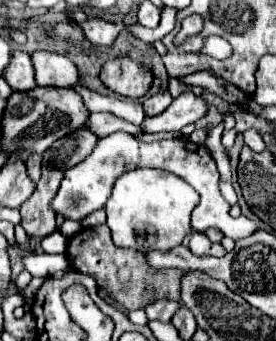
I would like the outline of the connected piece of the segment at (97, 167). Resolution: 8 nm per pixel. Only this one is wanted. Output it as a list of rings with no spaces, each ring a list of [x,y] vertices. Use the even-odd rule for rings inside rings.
[[[114,132],[106,138],[100,138],[96,148],[92,150],[92,154],[76,164],[74,168],[70,168],[64,174],[64,180],[60,184],[58,194],[54,196],[50,208],[64,216],[66,220],[84,220],[86,216],[90,216],[92,212],[104,208],[106,200],[110,198],[114,180],[132,168],[160,168],[166,172],[174,172],[178,174],[184,182],[188,182],[200,196],[198,206],[192,210],[192,228],[198,232],[204,232],[210,226],[216,226],[222,234],[232,240],[242,240],[246,236],[250,236],[254,230],[258,230],[258,226],[250,219],[241,215],[237,218],[230,216],[230,204],[222,198],[220,190],[218,190],[218,170],[216,170],[216,162],[210,156],[206,146],[198,146],[186,138],[170,138],[170,140],[156,140],[156,142],[144,142],[138,136],[132,136],[128,132]]]

